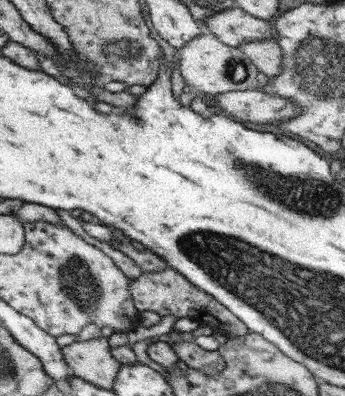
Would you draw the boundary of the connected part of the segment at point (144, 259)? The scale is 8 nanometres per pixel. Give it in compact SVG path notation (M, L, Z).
M112 229L115 234L111 247L121 251L130 257L140 268L142 273L152 273L153 271L164 271L171 265L153 249L148 249L140 241L133 240L121 229Z

